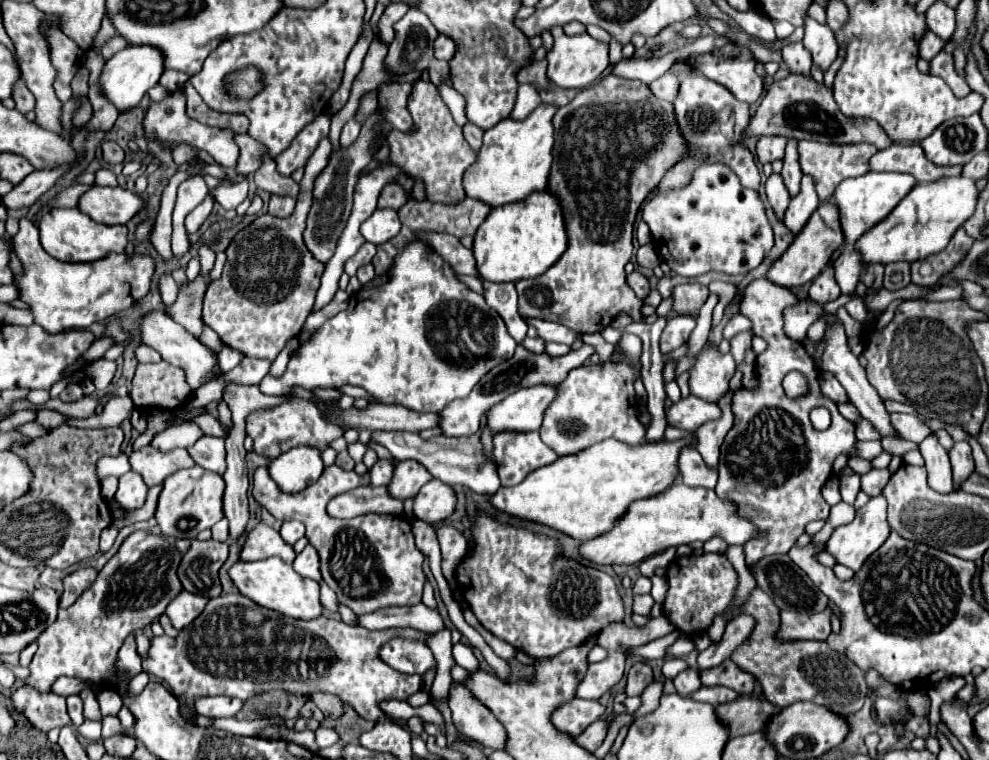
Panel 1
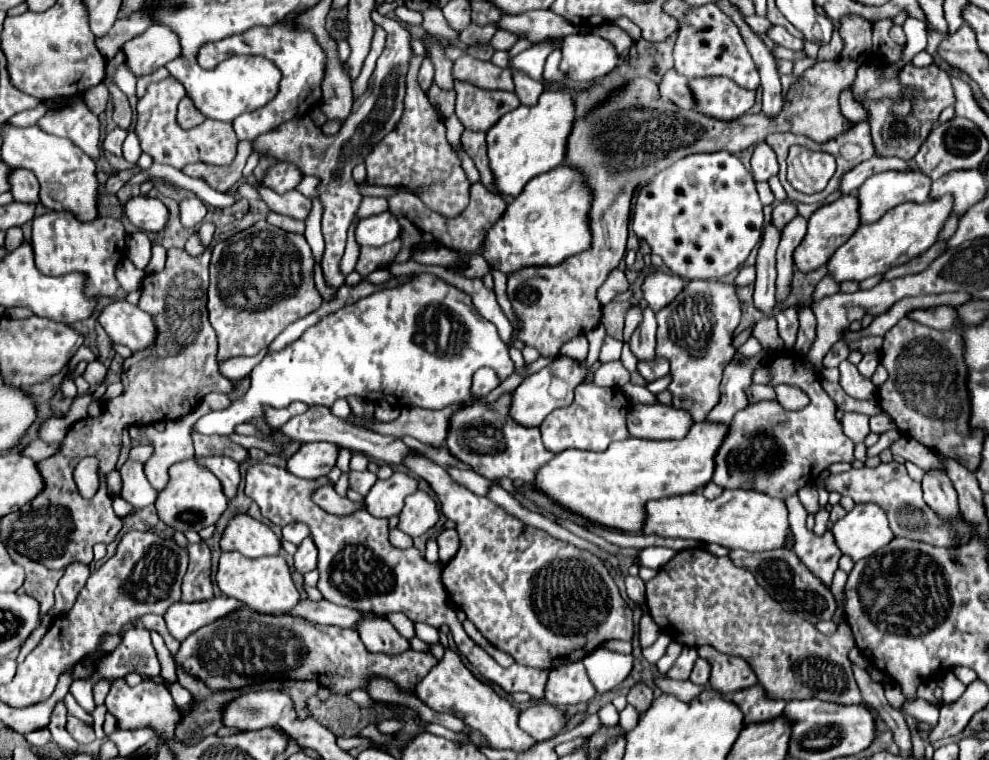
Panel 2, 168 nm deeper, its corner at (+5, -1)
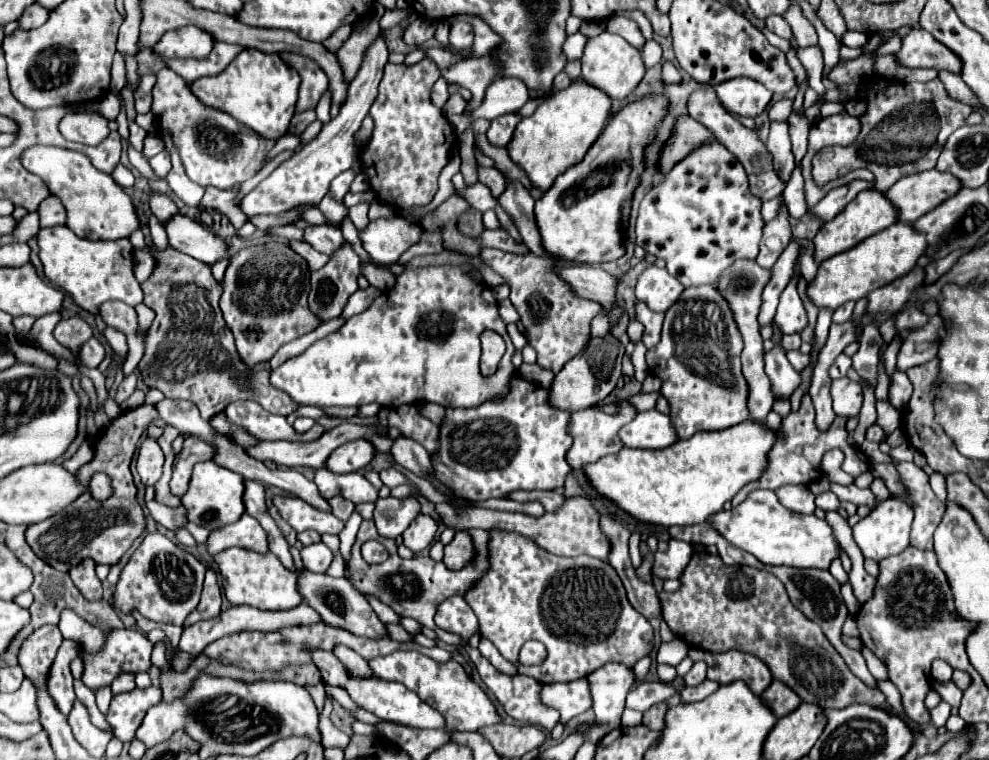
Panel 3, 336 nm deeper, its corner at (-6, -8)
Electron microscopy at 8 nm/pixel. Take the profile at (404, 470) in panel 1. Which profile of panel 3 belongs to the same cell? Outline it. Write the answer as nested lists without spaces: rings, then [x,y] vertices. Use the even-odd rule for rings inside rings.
[[[417,497],[411,499],[377,499],[375,501],[375,511],[373,511],[373,521],[377,525],[377,531],[387,537],[387,539],[397,539],[409,523],[419,515],[421,505]]]

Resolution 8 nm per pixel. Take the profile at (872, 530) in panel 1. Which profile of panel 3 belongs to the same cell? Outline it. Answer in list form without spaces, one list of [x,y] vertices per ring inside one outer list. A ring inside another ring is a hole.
[[[889,497],[887,501],[883,501],[875,509],[871,509],[871,513],[867,517],[863,517],[853,527],[853,539],[855,539],[855,543],[859,545],[859,549],[861,549],[861,553],[865,557],[881,561],[885,557],[897,555],[897,553],[901,553],[903,549],[909,547],[911,521],[913,521],[913,509],[911,509],[911,505],[907,505],[905,501],[901,501],[897,497]]]

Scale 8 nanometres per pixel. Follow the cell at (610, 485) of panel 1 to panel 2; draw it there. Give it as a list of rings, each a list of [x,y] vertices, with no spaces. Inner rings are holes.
[[[696,422],[692,424],[690,432],[682,440],[638,440],[628,438],[622,442],[612,442],[604,452],[588,452],[588,450],[564,450],[556,454],[548,464],[544,464],[534,482],[532,488],[552,502],[556,502],[560,508],[582,516],[588,522],[600,524],[604,528],[614,528],[620,532],[640,532],[644,522],[644,504],[648,500],[668,498],[676,494],[686,494],[700,490],[706,482],[712,480],[714,472],[714,456],[720,448],[728,426],[714,424],[714,422]]]

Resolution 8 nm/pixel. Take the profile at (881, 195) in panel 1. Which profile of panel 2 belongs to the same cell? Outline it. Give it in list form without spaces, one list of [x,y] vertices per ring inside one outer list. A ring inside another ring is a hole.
[[[888,170],[874,174],[856,190],[860,224],[876,222],[884,212],[906,200],[926,202],[930,184],[932,180],[922,172]]]

